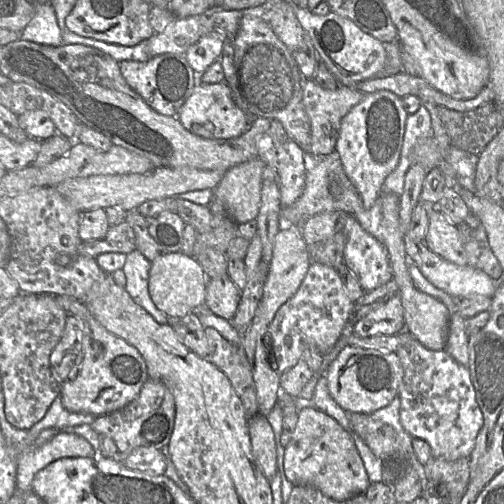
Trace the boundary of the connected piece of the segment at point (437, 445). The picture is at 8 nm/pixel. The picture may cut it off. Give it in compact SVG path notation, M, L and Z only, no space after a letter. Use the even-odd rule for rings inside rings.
M413 338L396 350L403 368L403 379L399 388L400 422L413 438L424 440L431 447L433 458L448 461L470 457L477 435L483 426L483 414L476 401L475 389L468 366L458 363L445 349L433 351Z

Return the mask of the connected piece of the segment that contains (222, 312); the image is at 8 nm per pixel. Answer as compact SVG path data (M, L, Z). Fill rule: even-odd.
M228 274L209 279L204 306L216 316L231 321L239 306L241 291Z

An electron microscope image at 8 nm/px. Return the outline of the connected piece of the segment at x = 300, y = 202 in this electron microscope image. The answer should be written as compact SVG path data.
M337 150L327 155L304 154L305 188L300 198L288 207L282 207L280 212L280 229L282 224L301 226L308 218L323 212L342 210L353 215L361 226L370 234L380 239L380 226L382 220L380 198L372 207L366 209L362 199L346 175Z

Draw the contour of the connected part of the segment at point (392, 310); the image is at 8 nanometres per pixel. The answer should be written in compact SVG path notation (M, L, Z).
M396 294L384 305L357 321L353 331L359 337L393 336L403 332L405 328L401 298Z

